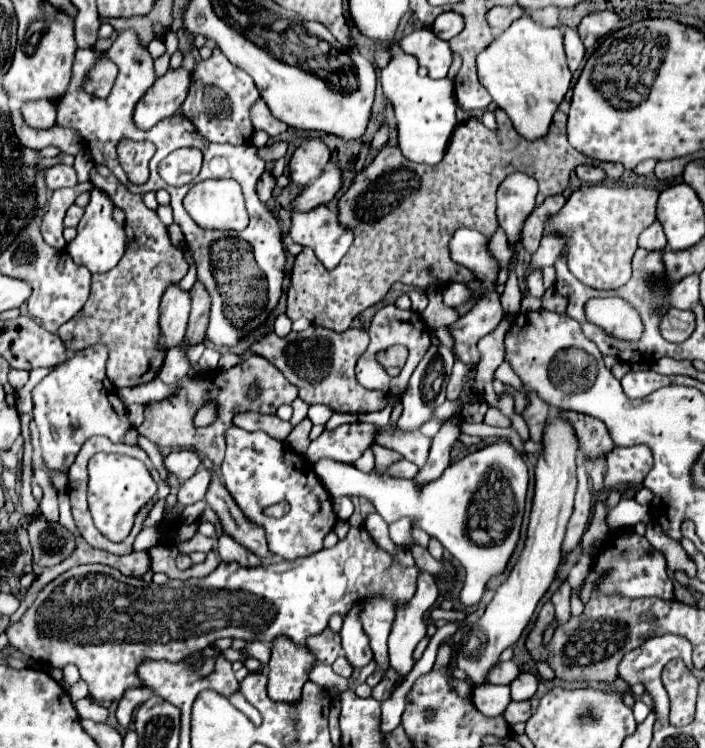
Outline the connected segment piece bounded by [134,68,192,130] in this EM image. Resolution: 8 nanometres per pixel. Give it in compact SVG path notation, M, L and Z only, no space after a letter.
M186 68L168 70L164 76L156 78L154 86L136 104L134 122L142 130L150 130L158 120L174 116L188 96L192 84L192 72Z

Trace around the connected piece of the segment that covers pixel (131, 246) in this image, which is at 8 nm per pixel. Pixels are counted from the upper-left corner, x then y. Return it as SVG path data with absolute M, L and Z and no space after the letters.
M94 166L90 170L90 182L94 188L106 192L110 200L126 212L126 238L128 248L110 272L92 276L90 298L82 312L58 328L58 336L64 346L78 352L90 344L106 344L110 348L108 380L116 388L140 386L152 382L164 362L164 348L158 346L160 336L159 306L161 297L170 284L178 283L188 270L182 258L182 250L170 242L166 226L160 222L154 210L148 210L140 194L128 192L118 178L106 166Z

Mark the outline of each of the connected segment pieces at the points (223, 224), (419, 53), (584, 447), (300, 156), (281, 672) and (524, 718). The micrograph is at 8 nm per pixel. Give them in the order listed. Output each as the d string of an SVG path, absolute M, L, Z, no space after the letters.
M204 180L190 188L184 198L184 208L202 228L216 228L224 232L238 234L248 226L249 215L244 206L244 196L239 184L234 180Z
M416 28L400 40L406 54L412 54L420 66L428 68L430 78L444 78L452 66L452 50L446 40L438 40L432 28Z
M560 410L558 416L572 424L576 440L578 440L578 448L590 460L606 456L612 450L610 434L606 432L606 428L600 420L594 420L590 416L582 416L576 412L566 412L566 410Z
M304 140L292 154L288 164L292 182L306 186L316 180L330 160L330 148L322 140Z
M278 636L272 642L268 694L272 700L294 702L298 700L302 686L308 682L308 674L316 664L316 656L308 646L296 646L288 636Z
M522 700L522 702L512 702L510 708L506 708L504 712L504 718L510 726L518 724L518 722L528 722L528 718L532 716L532 706L528 700Z

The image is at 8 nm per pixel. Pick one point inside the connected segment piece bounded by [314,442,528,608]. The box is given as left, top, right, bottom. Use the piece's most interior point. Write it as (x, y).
(475, 508)

